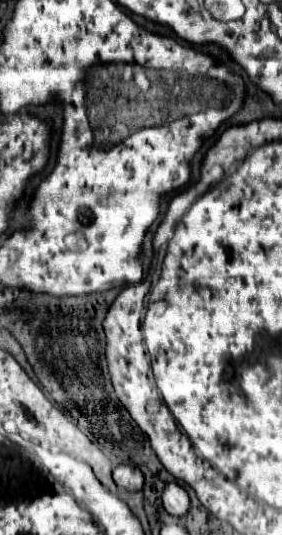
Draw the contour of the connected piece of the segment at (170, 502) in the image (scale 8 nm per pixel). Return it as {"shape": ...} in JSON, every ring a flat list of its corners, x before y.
{"shape":[[169,484,163,492,163,508,175,518,183,518,189,512,187,492,179,484]]}

